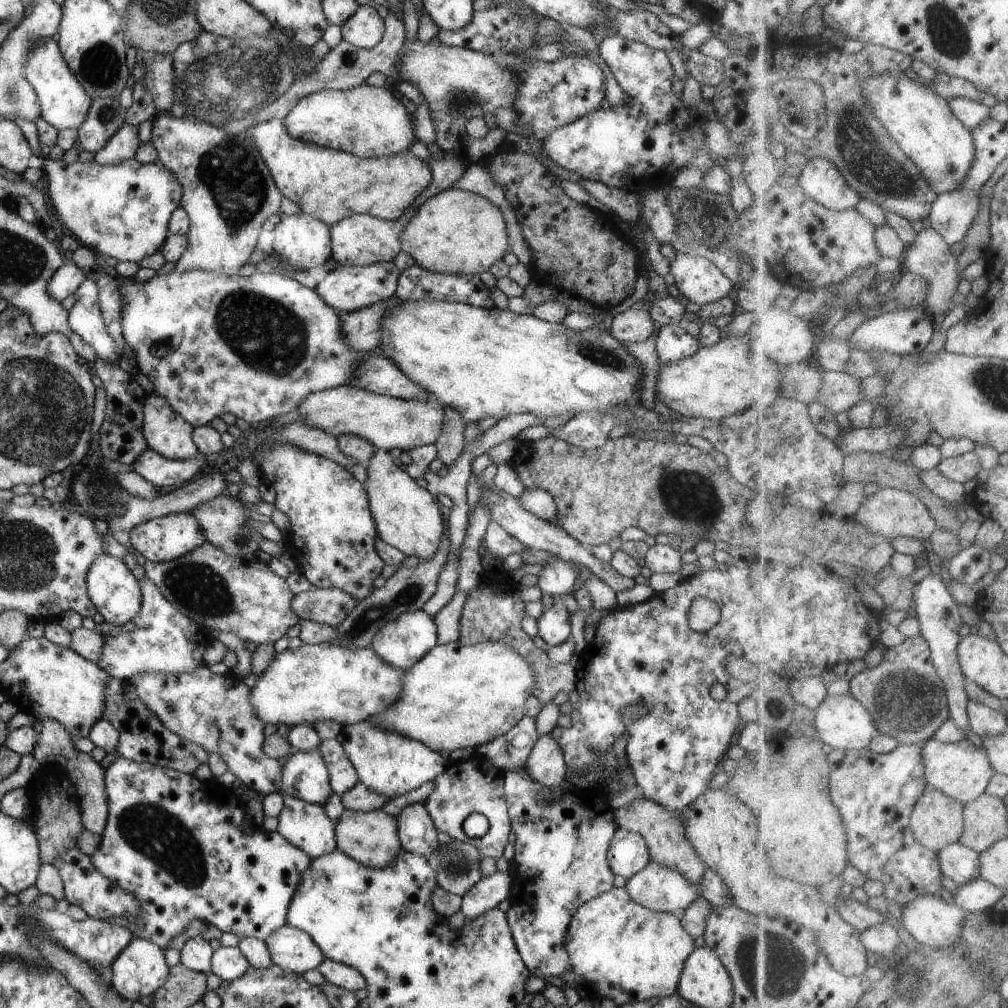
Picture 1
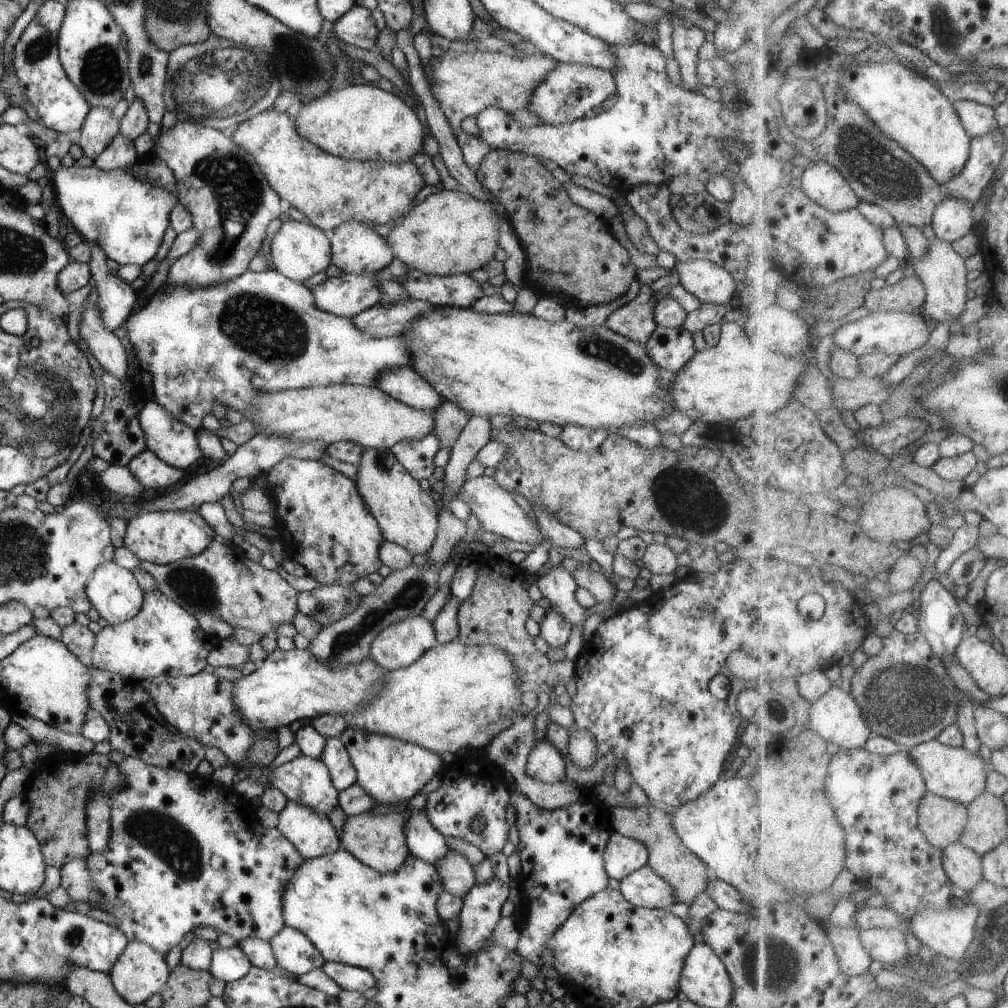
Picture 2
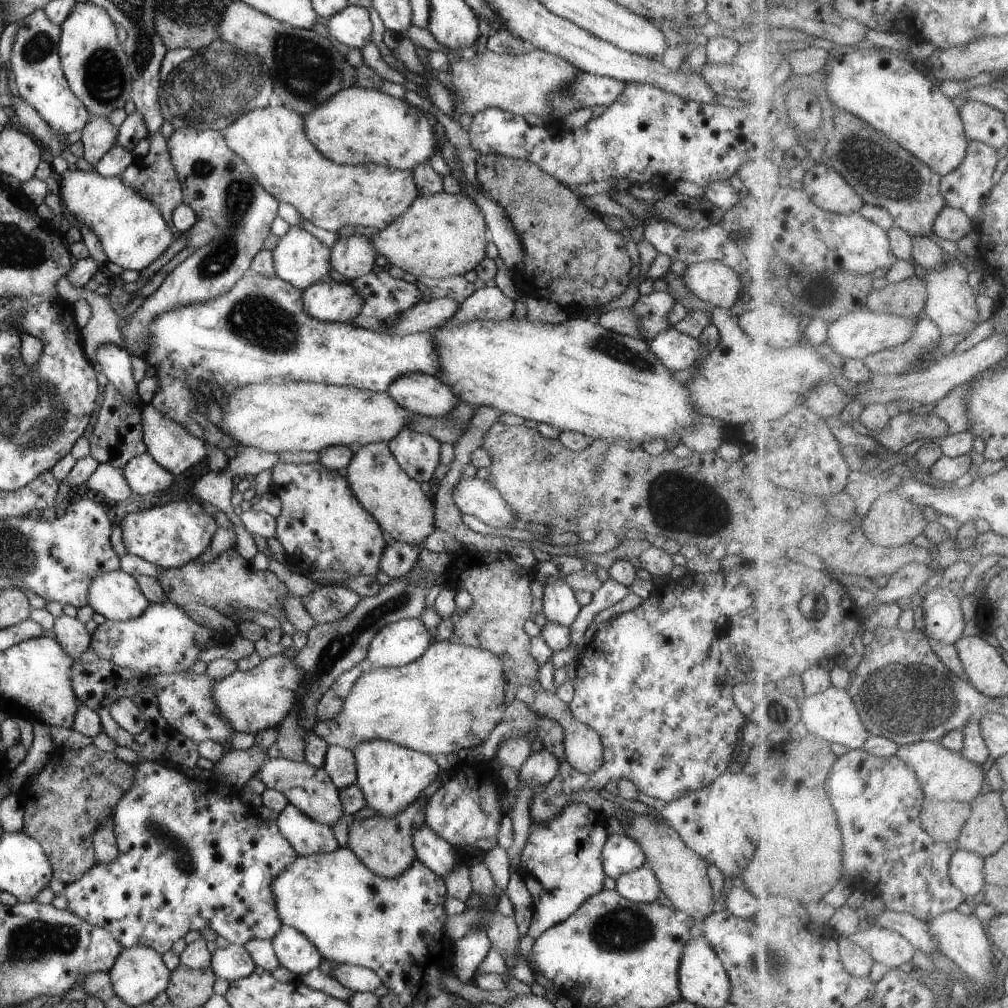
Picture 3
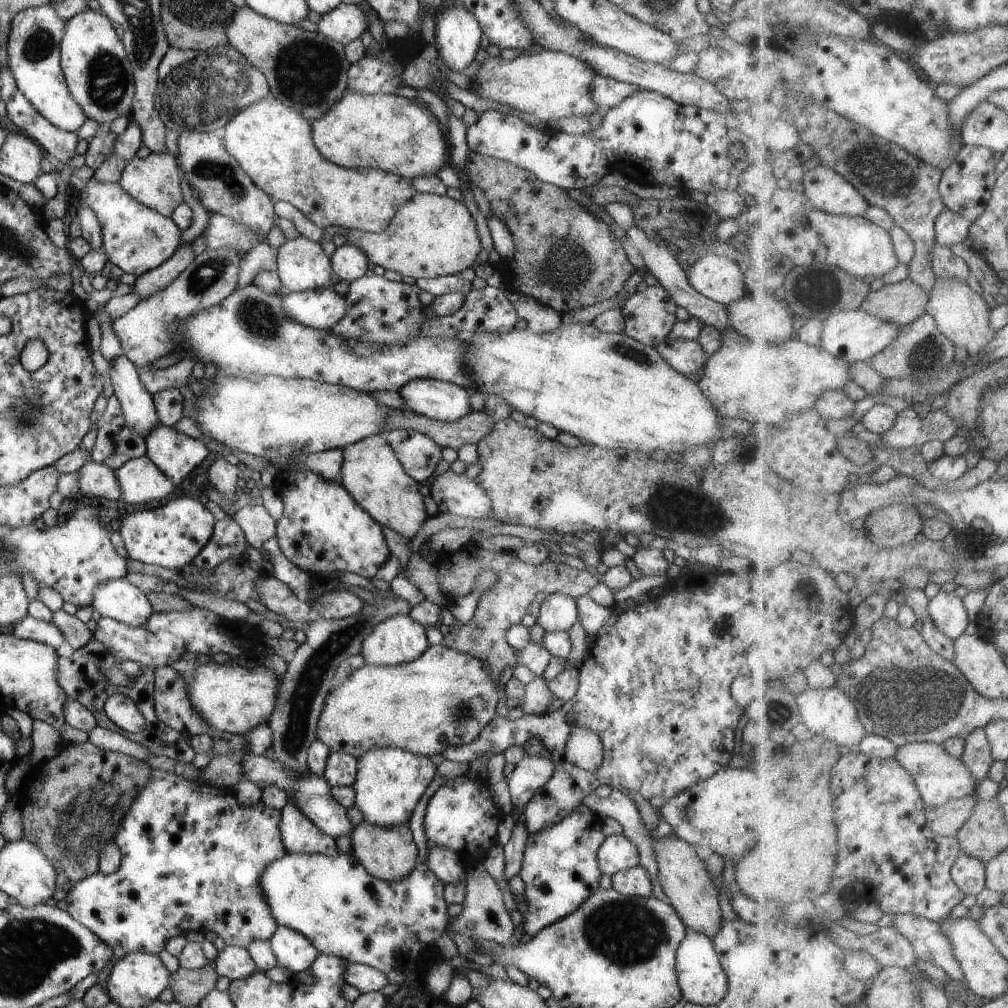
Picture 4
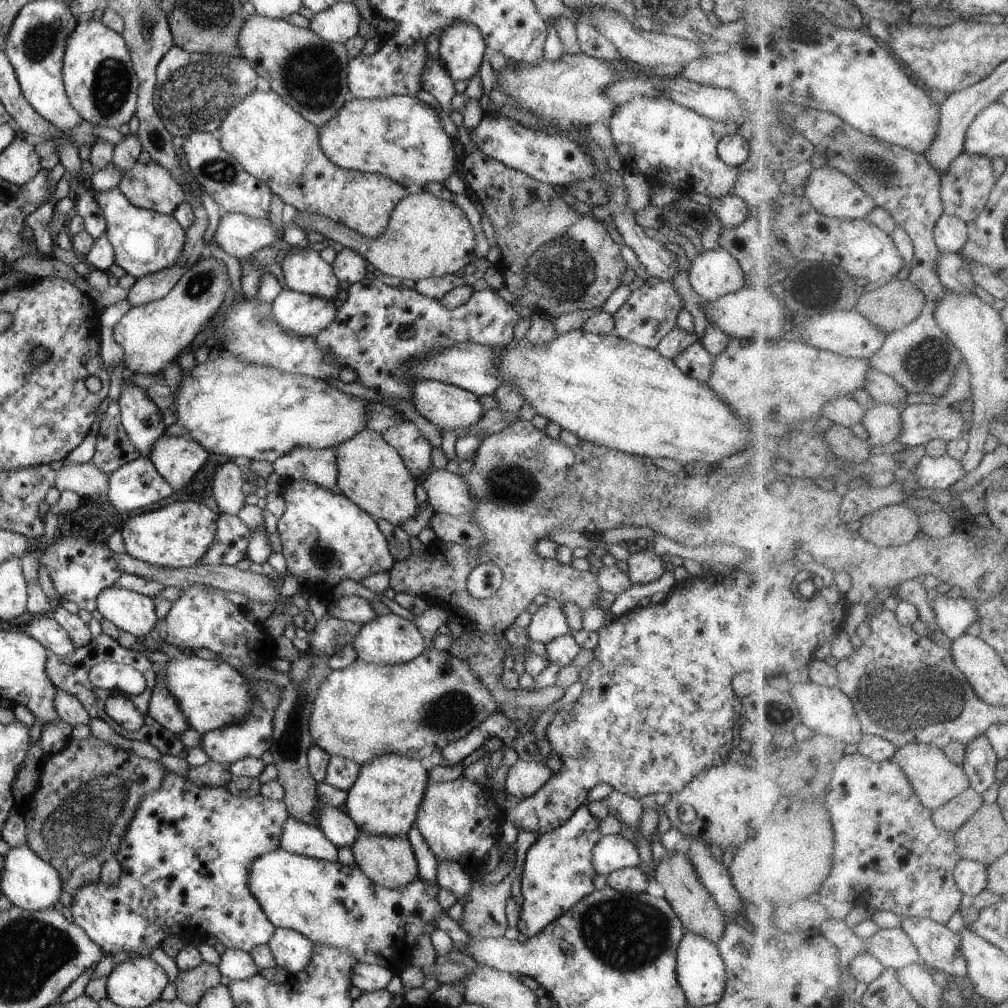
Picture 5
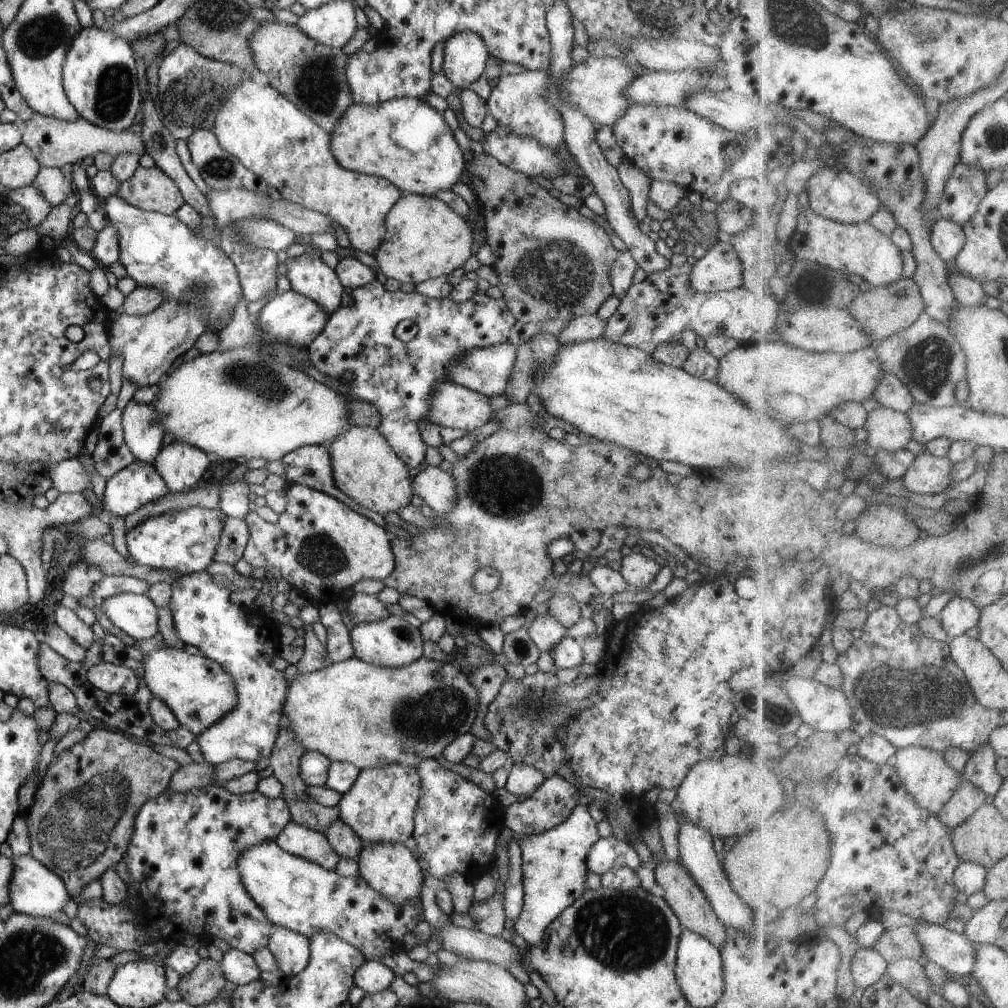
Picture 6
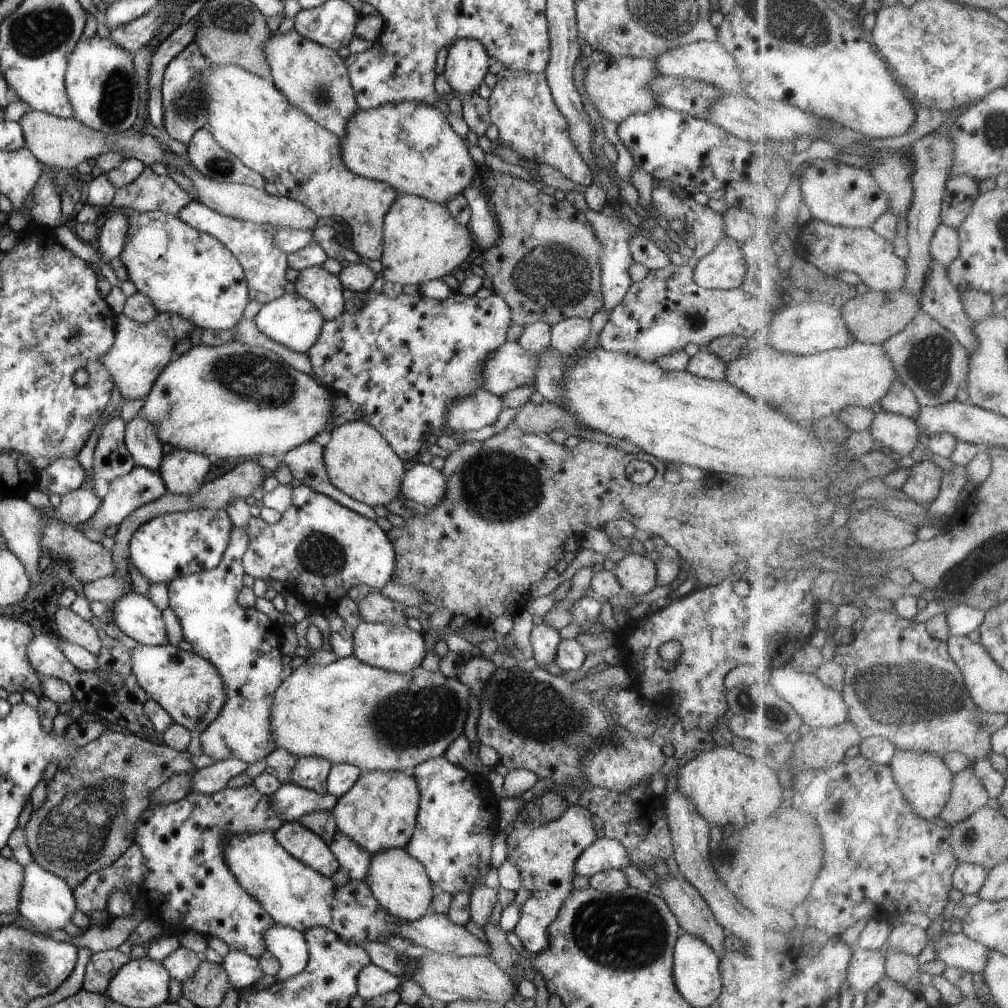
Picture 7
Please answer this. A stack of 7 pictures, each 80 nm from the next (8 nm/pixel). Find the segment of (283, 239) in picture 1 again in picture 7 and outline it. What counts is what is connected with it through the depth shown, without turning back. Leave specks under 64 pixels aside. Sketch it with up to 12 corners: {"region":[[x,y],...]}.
{"region":[[314,265],[292,273],[296,292],[325,320],[344,311],[338,275]]}

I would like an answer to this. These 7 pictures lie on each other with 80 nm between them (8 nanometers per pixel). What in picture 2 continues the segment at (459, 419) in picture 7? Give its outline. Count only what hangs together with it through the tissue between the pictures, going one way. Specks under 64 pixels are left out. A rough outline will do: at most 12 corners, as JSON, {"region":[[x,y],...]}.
{"region":[[408,365],[382,371],[375,386],[420,410],[443,401]]}

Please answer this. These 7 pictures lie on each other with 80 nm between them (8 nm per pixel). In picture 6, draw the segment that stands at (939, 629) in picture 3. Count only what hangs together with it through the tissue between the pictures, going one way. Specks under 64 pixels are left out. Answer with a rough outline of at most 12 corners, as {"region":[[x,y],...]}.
{"region":[[956,597],[938,614],[951,639],[980,626],[983,610]]}

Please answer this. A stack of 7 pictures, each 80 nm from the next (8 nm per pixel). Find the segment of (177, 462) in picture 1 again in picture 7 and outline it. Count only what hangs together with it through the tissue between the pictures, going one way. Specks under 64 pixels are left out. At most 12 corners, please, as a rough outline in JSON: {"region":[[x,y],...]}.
{"region":[[135,467],[109,482],[84,536],[101,542],[137,508],[166,494],[155,470]]}

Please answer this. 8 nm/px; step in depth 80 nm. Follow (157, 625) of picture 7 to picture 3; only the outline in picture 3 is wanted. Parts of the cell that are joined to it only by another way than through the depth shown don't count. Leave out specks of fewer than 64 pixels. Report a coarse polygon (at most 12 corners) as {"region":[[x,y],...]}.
{"region":[[121,569],[94,578],[87,600],[113,622],[150,606]]}

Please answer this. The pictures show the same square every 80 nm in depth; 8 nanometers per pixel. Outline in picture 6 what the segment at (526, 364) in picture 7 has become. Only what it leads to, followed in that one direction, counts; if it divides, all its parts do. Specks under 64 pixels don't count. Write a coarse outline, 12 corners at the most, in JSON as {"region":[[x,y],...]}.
{"region":[[508,342],[472,349],[449,380],[488,399],[502,395],[516,359]]}

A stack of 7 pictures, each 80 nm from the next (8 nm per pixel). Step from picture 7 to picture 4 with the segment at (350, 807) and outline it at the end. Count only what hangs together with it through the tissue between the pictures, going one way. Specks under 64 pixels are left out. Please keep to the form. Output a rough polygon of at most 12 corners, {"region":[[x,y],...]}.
{"region":[[398,748],[358,758],[354,806],[370,826],[409,824],[436,769]]}

